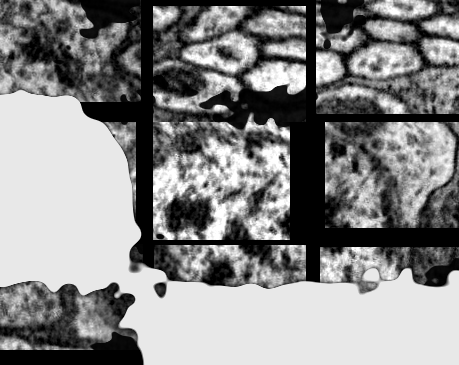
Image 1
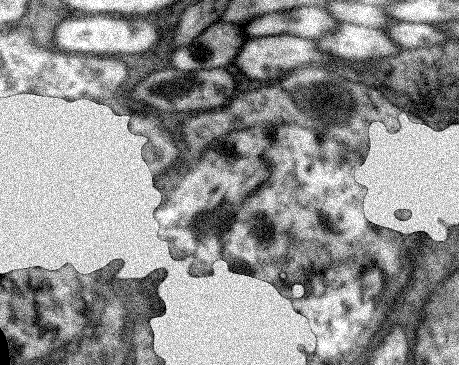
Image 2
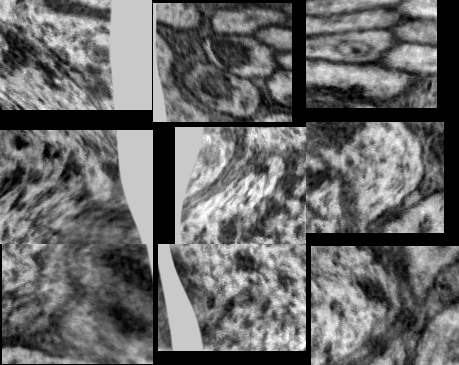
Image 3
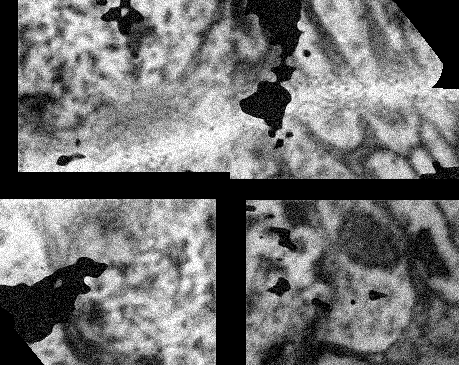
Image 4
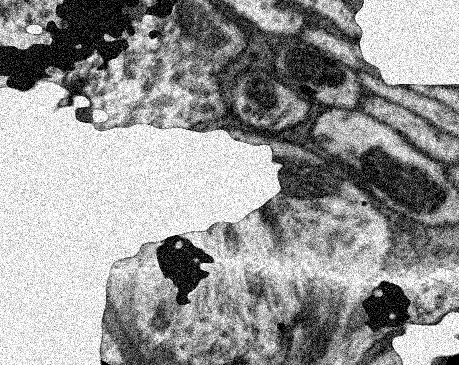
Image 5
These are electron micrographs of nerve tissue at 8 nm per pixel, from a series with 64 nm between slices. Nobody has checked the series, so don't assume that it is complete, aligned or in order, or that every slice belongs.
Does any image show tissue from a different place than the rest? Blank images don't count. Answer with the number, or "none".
none

